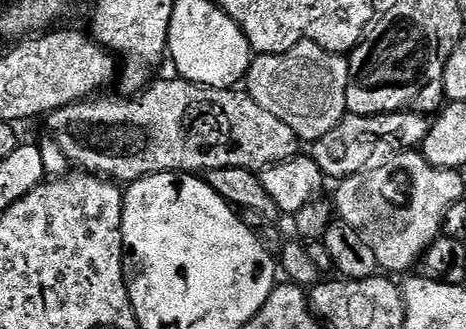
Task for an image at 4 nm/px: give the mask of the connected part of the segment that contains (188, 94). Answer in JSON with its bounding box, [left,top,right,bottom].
[48,77,299,185]

